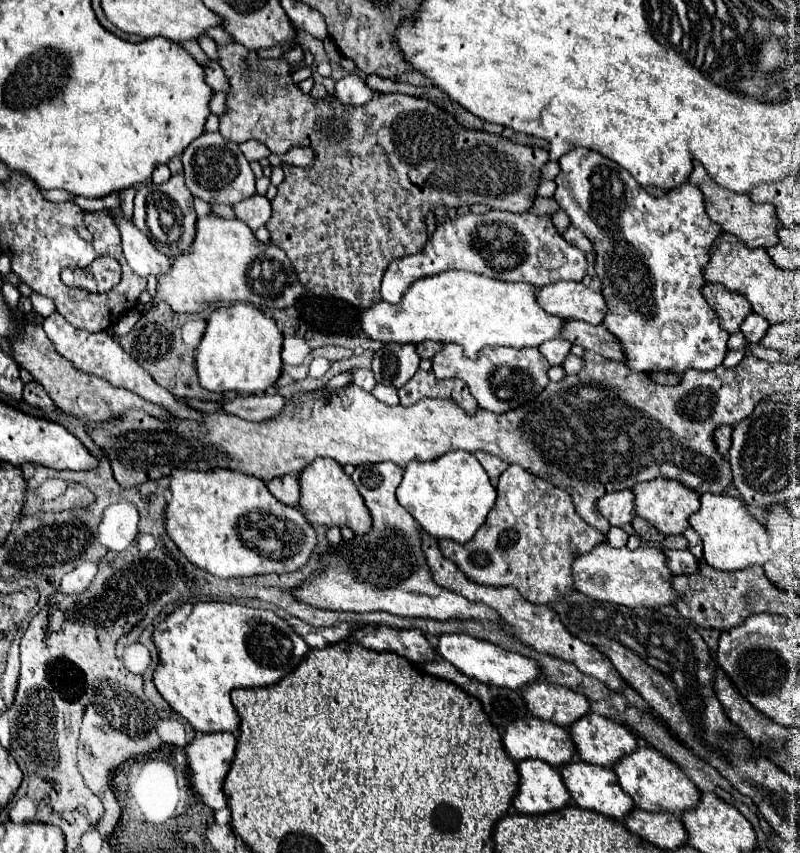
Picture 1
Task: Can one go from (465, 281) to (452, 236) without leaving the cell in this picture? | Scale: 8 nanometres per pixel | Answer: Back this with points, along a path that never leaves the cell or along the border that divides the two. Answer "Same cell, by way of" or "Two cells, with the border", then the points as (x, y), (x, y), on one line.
Two cells, with the border (409, 284), (415, 283), (418, 279), (422, 279), (422, 277), (437, 275), (449, 270), (471, 271), (472, 273), (497, 279), (498, 281), (520, 282)

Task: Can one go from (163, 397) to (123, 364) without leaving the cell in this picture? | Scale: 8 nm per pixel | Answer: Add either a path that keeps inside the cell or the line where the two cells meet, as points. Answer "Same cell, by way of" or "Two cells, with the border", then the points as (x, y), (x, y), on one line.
Same cell, by way of (141, 384)

